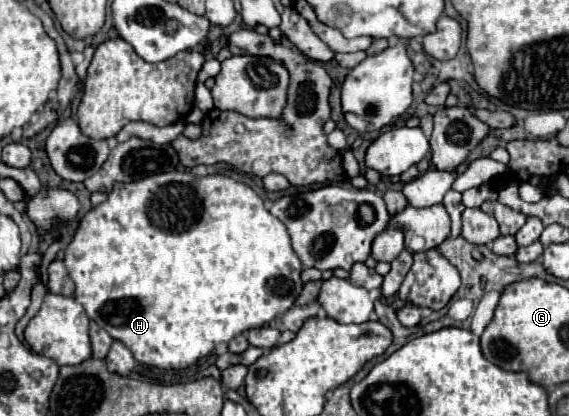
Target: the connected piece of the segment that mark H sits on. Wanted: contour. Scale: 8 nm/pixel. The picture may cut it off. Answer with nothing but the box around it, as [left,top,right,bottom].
[65,172,305,370]

